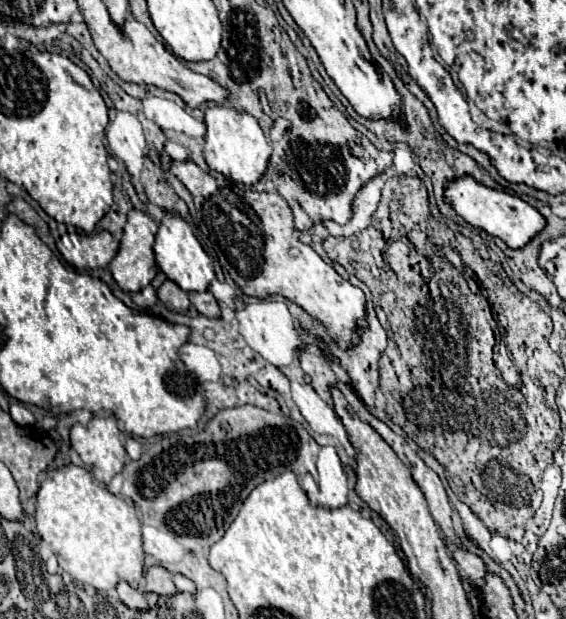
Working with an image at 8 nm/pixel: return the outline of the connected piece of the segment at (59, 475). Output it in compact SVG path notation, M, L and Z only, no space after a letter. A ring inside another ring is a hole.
M66 464L60 468L48 468L46 478L42 478L38 494L36 494L36 528L44 542L50 544L52 552L58 558L62 570L66 570L76 582L88 584L98 590L110 590L118 584L118 580L126 580L130 586L138 588L144 572L144 550L142 550L142 534L140 520L136 510L124 502L122 498L110 494L106 486L98 484L92 474L76 464Z

